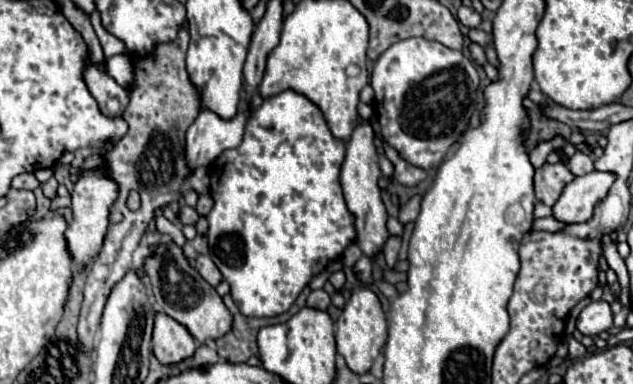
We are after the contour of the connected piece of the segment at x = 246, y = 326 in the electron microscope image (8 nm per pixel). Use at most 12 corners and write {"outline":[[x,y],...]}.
{"outline":[[230,295],[224,305],[234,321],[216,339],[218,357],[232,363],[248,361],[258,353],[256,335],[280,317],[244,317]]}

